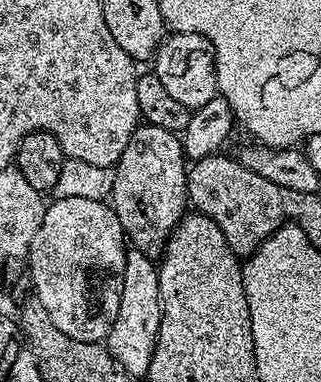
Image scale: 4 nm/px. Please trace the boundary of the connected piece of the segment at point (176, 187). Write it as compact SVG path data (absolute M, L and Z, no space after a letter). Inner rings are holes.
M140 124L133 132L133 136L129 136L129 144L125 144L125 152L121 152L121 160L113 169L115 179L109 205L121 224L126 241L134 249L145 252L145 256L156 260L162 259L167 242L171 239L171 233L178 228L183 215L189 210L187 201L189 162L184 157L182 137L165 128Z

